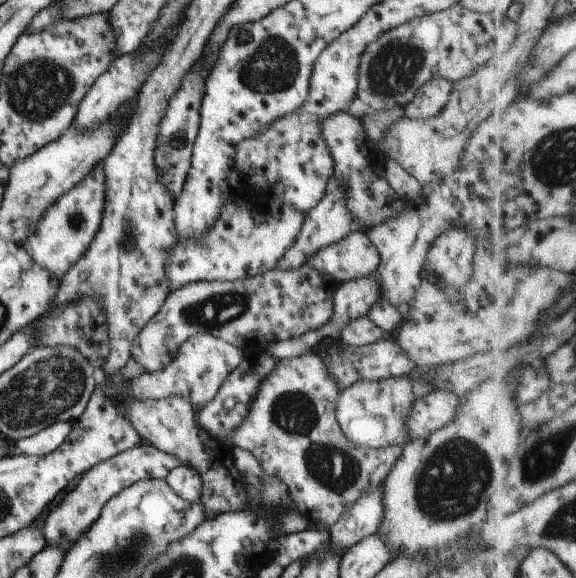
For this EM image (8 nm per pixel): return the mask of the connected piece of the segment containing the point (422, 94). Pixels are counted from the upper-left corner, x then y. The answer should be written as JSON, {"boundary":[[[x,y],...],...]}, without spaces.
{"boundary":[[[433,78],[421,85],[414,97],[403,107],[402,116],[408,119],[434,117],[448,101],[452,83]]]}

